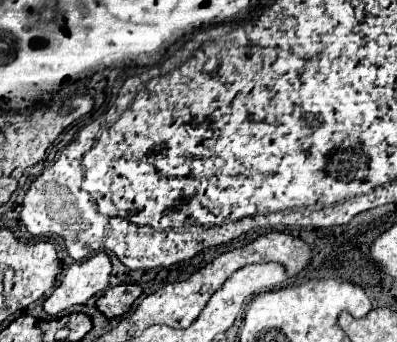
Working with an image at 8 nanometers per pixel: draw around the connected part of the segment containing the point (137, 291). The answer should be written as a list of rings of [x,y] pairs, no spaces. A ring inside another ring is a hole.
[[[117,285],[107,289],[99,299],[97,299],[97,309],[107,317],[119,317],[125,315],[129,311],[129,307],[133,305],[133,301],[143,293],[143,289],[139,285]]]

